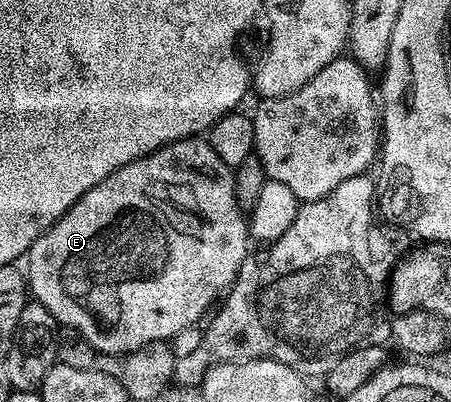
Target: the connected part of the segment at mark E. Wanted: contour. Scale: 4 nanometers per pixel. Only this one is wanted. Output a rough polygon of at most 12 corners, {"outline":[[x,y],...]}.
{"outline":[[205,138],[88,189],[33,302],[97,351],[173,340],[252,239]]}

